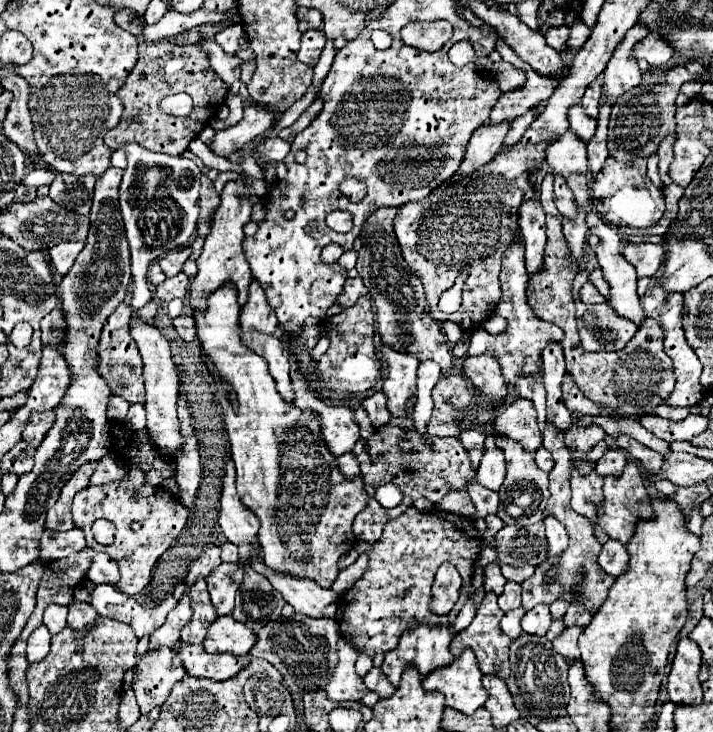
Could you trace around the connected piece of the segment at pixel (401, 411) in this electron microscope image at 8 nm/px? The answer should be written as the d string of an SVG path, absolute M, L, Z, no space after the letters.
M381 346L383 360L387 362L387 378L383 392L387 396L387 410L393 418L405 418L409 404L417 402L417 366L419 358L401 354L389 346Z

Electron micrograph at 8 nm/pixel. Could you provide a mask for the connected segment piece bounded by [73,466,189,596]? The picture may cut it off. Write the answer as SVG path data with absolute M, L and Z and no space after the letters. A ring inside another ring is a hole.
M129 466L127 482L117 484L103 484L103 486L87 486L83 490L83 500L73 500L73 524L75 528L85 532L87 548L95 552L109 552L119 566L120 579L116 586L121 592L135 596L145 590L150 583L151 573L159 556L173 544L173 540L183 530L185 522L189 518L189 510L181 506L173 494L167 494L161 486L145 486L145 472L139 470L139 466ZM129 486L141 486L145 490L139 490L139 498L129 498L127 488ZM85 514L95 514L95 518L107 518L117 526L115 542L109 546L103 546L95 542L93 534L85 530ZM133 521L142 522L139 532L131 532L129 524Z

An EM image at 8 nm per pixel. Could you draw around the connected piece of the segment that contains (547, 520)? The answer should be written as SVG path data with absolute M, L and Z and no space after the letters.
M545 516L545 518L543 518L543 524L545 524L545 528L547 528L549 558L555 558L555 556L559 556L559 554L567 548L567 540L569 540L567 530L565 530L565 526L563 526L559 520L555 520L555 518L551 518L551 516Z

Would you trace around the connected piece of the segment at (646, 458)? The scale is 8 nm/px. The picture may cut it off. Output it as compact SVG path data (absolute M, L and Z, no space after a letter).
M621 434L615 444L621 448L621 450L627 450L631 454L633 460L637 460L647 472L657 472L661 470L663 466L663 456L659 452L653 452L649 448L645 448L643 444L635 442L635 438L629 438L627 434Z

